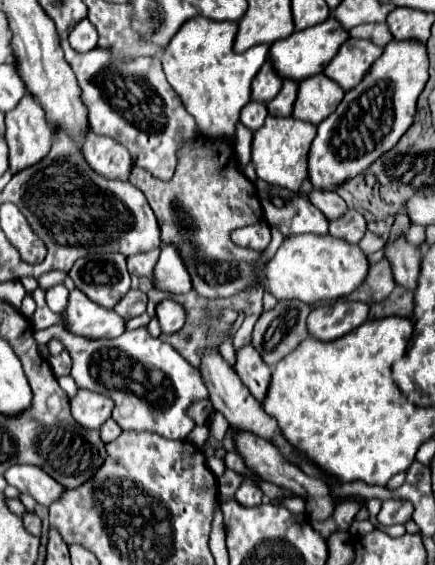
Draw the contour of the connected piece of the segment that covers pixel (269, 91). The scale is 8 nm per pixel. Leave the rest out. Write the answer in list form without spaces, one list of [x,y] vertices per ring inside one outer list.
[[[266,60],[256,78],[252,80],[252,100],[258,102],[270,102],[282,88],[282,76],[274,70],[272,62]]]

